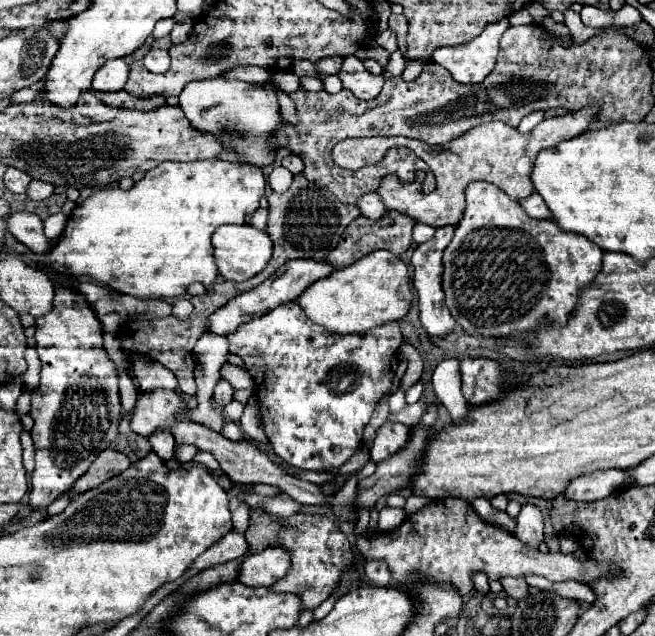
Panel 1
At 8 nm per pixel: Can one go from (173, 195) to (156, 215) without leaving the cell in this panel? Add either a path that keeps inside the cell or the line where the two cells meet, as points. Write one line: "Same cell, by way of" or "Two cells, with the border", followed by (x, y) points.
Same cell, by way of (160, 202)

